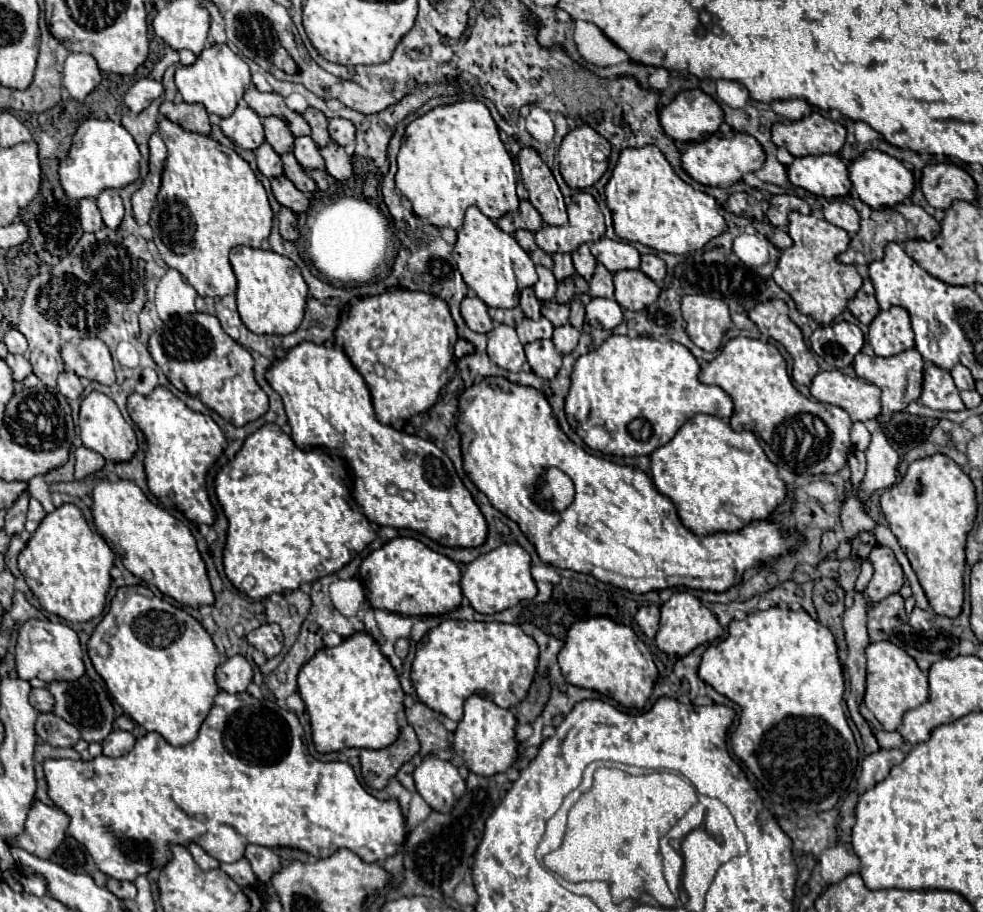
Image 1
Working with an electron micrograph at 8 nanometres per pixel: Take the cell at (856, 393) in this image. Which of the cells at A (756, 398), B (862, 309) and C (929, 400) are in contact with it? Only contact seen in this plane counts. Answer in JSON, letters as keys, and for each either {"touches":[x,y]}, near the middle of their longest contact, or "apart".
{"A":{"touches":[835,406]},"B":"apart","C":"apart"}

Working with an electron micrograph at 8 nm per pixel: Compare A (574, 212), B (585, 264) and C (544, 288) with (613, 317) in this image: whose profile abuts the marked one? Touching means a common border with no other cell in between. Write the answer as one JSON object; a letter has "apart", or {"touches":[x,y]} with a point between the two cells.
{"A":"apart","B":"apart","C":"apart"}

